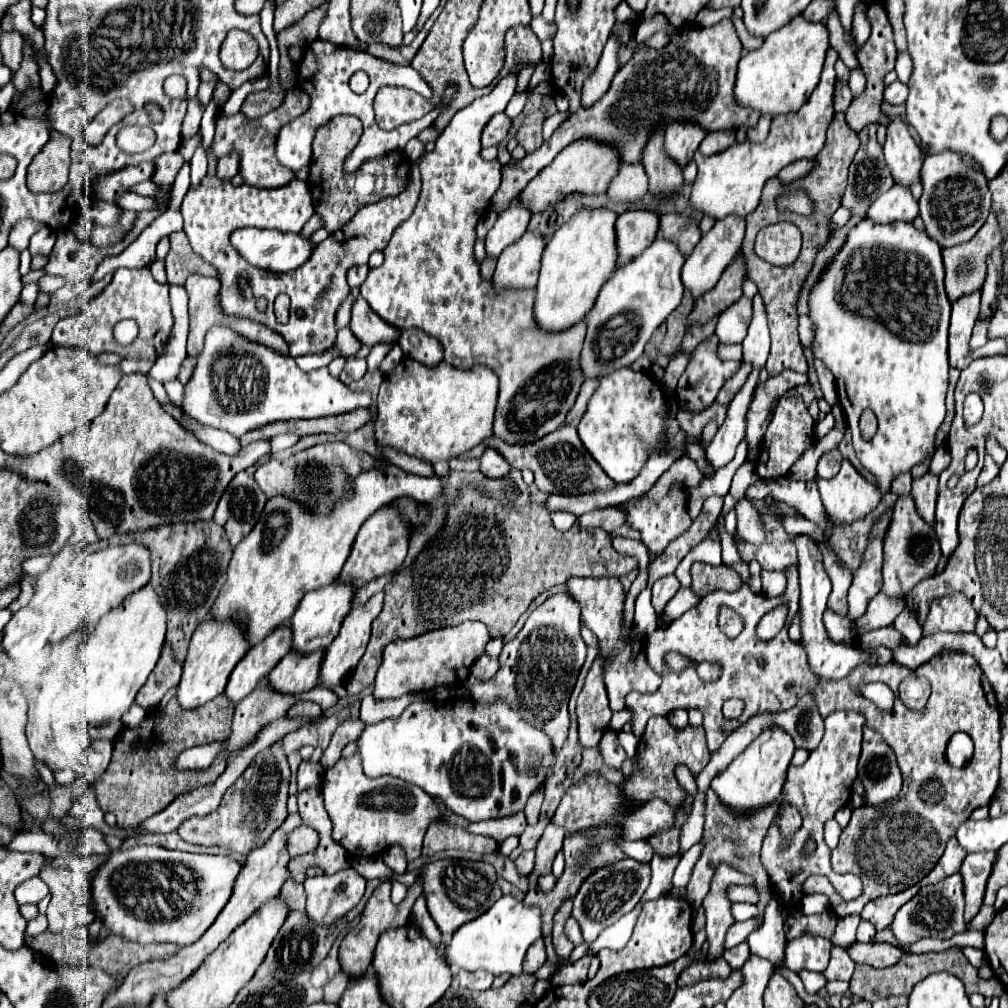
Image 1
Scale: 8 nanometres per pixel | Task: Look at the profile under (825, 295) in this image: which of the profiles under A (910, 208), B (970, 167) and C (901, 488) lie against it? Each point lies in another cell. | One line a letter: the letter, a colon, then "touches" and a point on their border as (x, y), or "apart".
A: touches (889, 222)
B: touches (932, 239)
C: touches (896, 477)

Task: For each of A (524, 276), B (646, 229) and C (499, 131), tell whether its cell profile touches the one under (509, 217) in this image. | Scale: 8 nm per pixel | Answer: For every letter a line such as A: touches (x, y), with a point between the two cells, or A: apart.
A: touches (511, 244)
B: apart
C: apart

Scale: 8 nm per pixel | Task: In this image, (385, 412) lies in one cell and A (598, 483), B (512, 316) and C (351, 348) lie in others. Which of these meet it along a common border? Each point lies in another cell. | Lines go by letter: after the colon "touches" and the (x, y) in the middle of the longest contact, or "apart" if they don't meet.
A: touches (476, 445)
B: touches (498, 384)
C: apart

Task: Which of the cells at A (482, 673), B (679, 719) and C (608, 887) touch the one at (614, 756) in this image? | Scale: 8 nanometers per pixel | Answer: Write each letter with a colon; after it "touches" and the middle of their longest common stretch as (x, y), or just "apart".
A: apart
B: apart
C: apart

